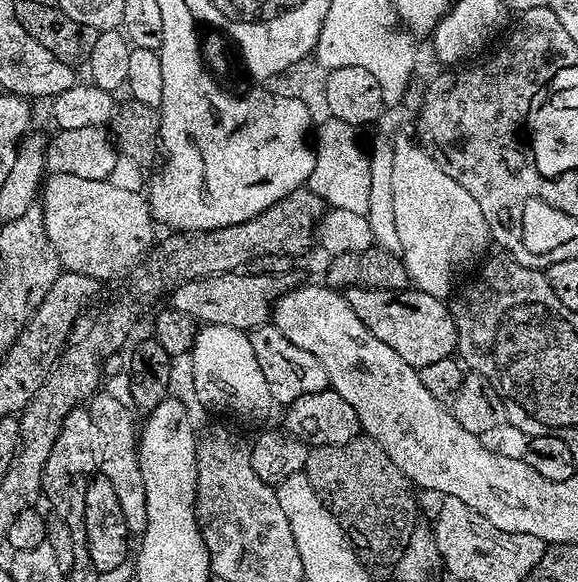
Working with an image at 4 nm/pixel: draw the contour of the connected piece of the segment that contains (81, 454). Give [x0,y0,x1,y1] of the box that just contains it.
[42,406,100,544]

